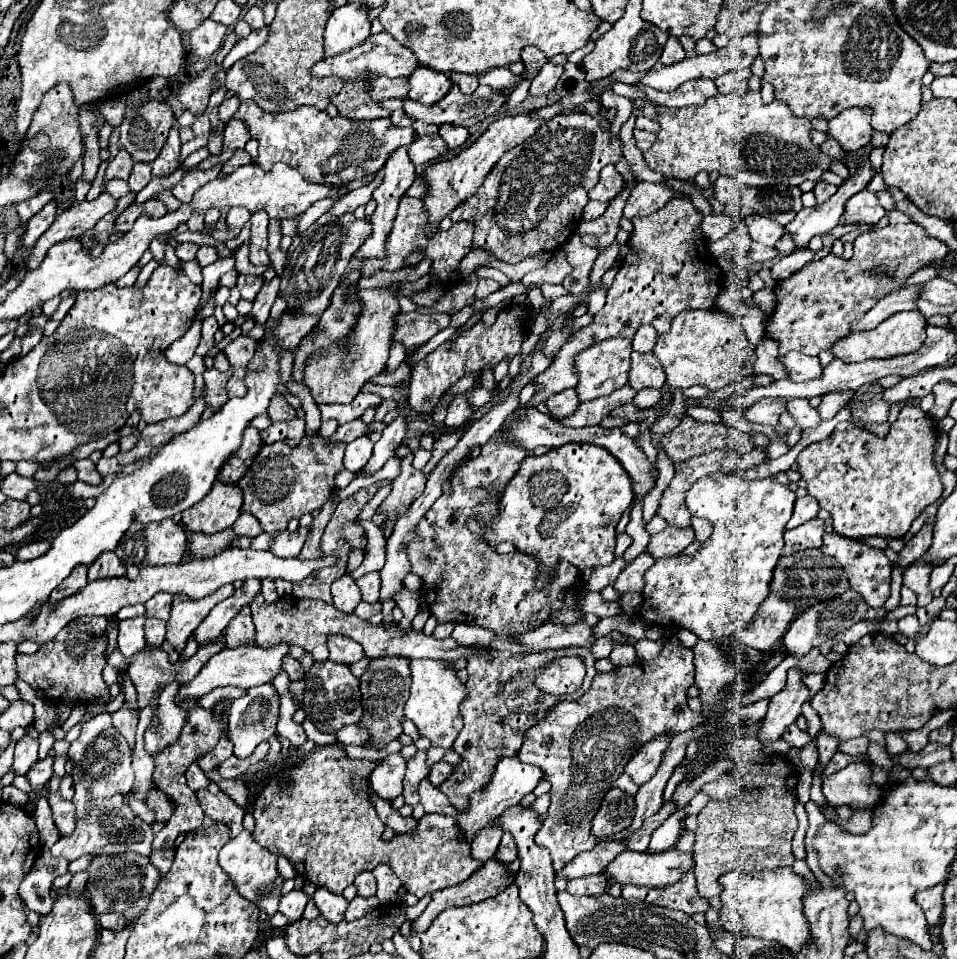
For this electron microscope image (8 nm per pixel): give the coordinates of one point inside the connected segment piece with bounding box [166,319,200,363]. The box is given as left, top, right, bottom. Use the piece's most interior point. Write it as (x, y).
(179, 352)

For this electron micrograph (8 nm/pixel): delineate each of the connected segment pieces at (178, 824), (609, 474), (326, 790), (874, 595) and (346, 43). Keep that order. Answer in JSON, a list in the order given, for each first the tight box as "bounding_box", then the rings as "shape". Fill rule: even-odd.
[{"bounding_box":[152,697,228,851],"shape":[[[186,697],[184,701],[180,701],[180,707],[188,713],[188,719],[186,719],[186,723],[184,723],[184,729],[182,729],[178,741],[172,743],[172,745],[168,745],[168,747],[164,747],[164,749],[158,751],[156,757],[154,757],[154,759],[156,759],[154,785],[156,785],[160,791],[164,791],[166,797],[170,797],[172,805],[176,805],[172,817],[170,817],[168,823],[166,823],[166,827],[154,837],[152,842],[152,849],[154,849],[154,851],[156,851],[156,849],[174,847],[176,837],[178,837],[180,833],[188,833],[188,831],[198,829],[198,827],[202,825],[204,811],[198,807],[198,799],[196,799],[196,795],[192,793],[192,789],[188,789],[184,773],[186,773],[188,765],[192,765],[198,757],[202,757],[204,753],[210,753],[210,751],[216,747],[216,741],[220,739],[220,735],[222,735],[222,733],[226,731],[226,727],[228,727],[228,721],[214,719],[214,709],[208,709],[208,711],[202,709],[202,707],[198,705],[198,699],[188,699],[188,697]]]},{"bounding_box":[468,443,634,589],"shape":[[[568,443],[538,457],[528,455],[500,499],[500,517],[496,523],[484,527],[480,519],[472,519],[468,521],[468,529],[488,537],[494,545],[500,541],[512,541],[518,551],[534,557],[540,565],[538,575],[542,573],[534,579],[534,587],[544,589],[560,559],[570,561],[578,569],[594,569],[614,561],[616,525],[632,499],[634,493],[628,473],[606,449],[588,443]],[[544,469],[560,469],[560,473],[564,473],[564,481],[568,481],[568,493],[564,493],[564,519],[554,519],[554,525],[552,521],[546,521],[544,513],[540,513],[536,505],[532,505],[532,489],[528,489],[528,481],[532,481],[536,473],[544,473]]]},{"bounding_box":[252,745,484,899],"shape":[[[326,745],[326,747],[316,747],[310,755],[304,757],[300,765],[292,769],[272,771],[270,781],[264,785],[262,793],[254,803],[254,811],[252,811],[256,819],[254,837],[262,847],[276,845],[280,853],[292,861],[292,865],[296,867],[302,879],[318,887],[328,887],[332,893],[342,893],[350,883],[354,883],[354,877],[358,873],[372,871],[380,863],[388,863],[392,871],[400,877],[406,891],[422,899],[424,895],[466,881],[476,869],[484,865],[482,861],[470,855],[470,843],[462,841],[460,827],[456,825],[454,817],[424,815],[418,821],[416,833],[406,833],[404,837],[398,835],[392,843],[382,841],[384,823],[380,821],[376,809],[370,805],[366,795],[368,777],[374,767],[376,767],[374,761],[350,759],[338,745]]]},{"bounding_box":[822,533,892,607],"shape":[[[826,533],[822,551],[826,555],[834,557],[840,563],[840,567],[844,567],[844,573],[848,577],[850,587],[854,591],[858,591],[870,607],[882,607],[886,603],[886,599],[890,597],[892,563],[886,559],[886,555],[880,549],[874,549],[874,547],[870,547],[866,543],[860,543],[860,541],[852,541],[848,537],[838,535],[838,533]]]},{"bounding_box":[324,3,372,57],"shape":[[[356,3],[334,9],[332,17],[328,19],[328,27],[324,31],[326,57],[352,49],[370,35],[372,21],[368,19],[368,11],[370,11],[368,5]]]}]

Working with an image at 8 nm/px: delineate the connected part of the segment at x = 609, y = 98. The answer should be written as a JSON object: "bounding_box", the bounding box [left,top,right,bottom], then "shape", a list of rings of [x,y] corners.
{"bounding_box":[601,89,633,137],"shape":[[[607,89],[602,93],[601,102],[607,103],[607,108],[614,108],[617,111],[616,117],[614,117],[614,121],[612,121],[612,127],[610,127],[610,129],[614,129],[614,131],[610,131],[610,133],[616,137],[616,135],[620,133],[622,125],[630,119],[633,103],[629,99],[617,95],[612,89]]]}

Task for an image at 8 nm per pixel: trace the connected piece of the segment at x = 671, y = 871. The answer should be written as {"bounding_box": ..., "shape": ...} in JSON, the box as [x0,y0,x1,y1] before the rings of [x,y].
{"bounding_box":[606,849,692,887],"shape":[[[668,849],[660,853],[620,853],[612,865],[606,867],[612,883],[634,883],[644,887],[664,887],[680,881],[684,873],[692,867],[692,853],[682,853],[678,849]]]}

